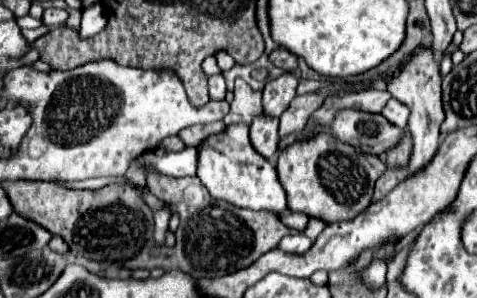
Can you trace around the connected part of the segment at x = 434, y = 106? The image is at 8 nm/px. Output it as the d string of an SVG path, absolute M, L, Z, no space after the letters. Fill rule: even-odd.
M420 46L394 72L390 72L390 76L386 80L386 90L410 108L408 130L412 132L412 138L414 138L414 150L412 150L408 166L412 172L420 170L424 164L428 164L440 146L440 140L438 140L440 124L444 120L444 110L442 110L442 100L440 100L440 90L442 90L440 82L442 82L440 66L432 56L430 46ZM424 48L428 48L428 52L424 52Z

